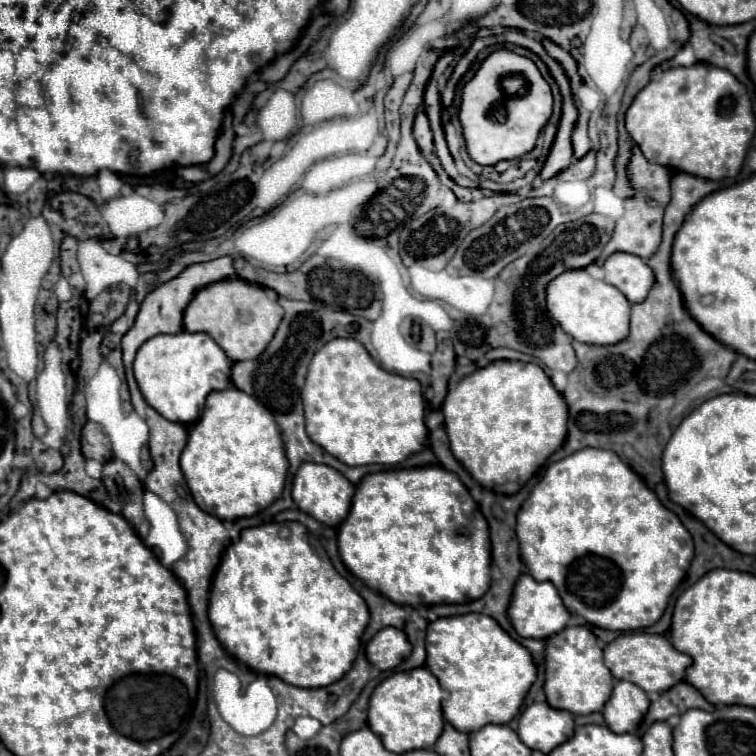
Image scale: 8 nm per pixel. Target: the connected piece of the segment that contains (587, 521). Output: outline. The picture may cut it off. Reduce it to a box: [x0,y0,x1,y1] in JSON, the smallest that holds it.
[517,447,693,631]

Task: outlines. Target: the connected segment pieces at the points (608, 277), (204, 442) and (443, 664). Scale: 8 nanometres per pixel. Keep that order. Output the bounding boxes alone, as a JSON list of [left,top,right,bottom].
[[605,253,655,303],[181,387,287,519],[427,613,537,733]]

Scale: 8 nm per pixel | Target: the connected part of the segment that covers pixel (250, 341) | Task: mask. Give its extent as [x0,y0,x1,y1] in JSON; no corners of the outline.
[183,279,283,363]

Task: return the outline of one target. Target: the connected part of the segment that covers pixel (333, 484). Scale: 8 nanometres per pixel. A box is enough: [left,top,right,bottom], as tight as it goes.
[293,463,355,527]

